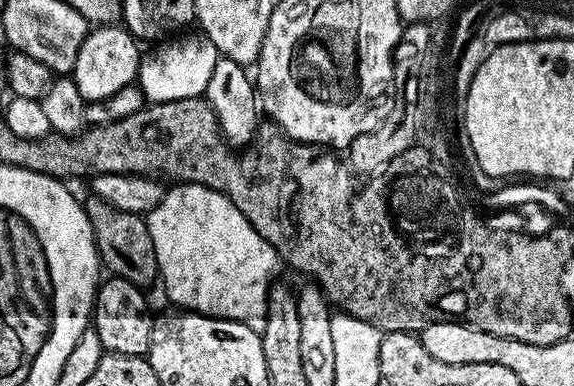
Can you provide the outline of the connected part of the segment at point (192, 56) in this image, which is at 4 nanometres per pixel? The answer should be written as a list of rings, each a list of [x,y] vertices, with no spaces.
[[[191,33],[156,42],[152,46],[155,48],[140,58],[137,82],[143,91],[144,100],[151,103],[168,103],[178,99],[197,99],[206,92],[209,76],[213,74],[213,65],[217,65],[221,56],[213,41],[209,41],[206,35],[187,34]]]

